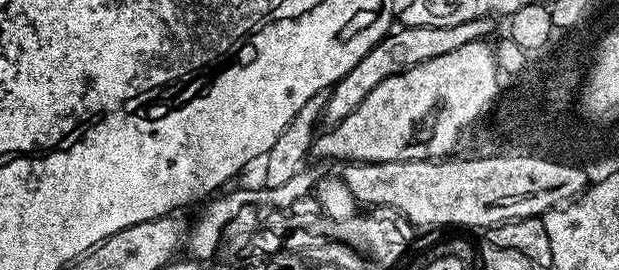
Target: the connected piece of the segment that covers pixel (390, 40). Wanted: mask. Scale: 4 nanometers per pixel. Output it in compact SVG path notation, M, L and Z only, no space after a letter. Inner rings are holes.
M481 16L472 22L460 22L460 26L451 28L402 26L397 29L399 32L391 31L376 47L370 49L368 55L360 58L360 62L356 62L356 66L352 66L352 70L348 70L344 78L340 78L338 83L329 89L324 113L325 123L328 122L327 125L333 126L348 118L348 114L352 114L352 110L356 110L356 106L360 106L360 102L364 102L364 98L368 98L368 94L372 94L372 90L380 86L380 82L384 82L384 78L392 78L408 68L420 66L420 62L440 58L440 54L460 50L460 46L468 46L468 42L490 38L494 32L494 24L495 21L491 17Z

